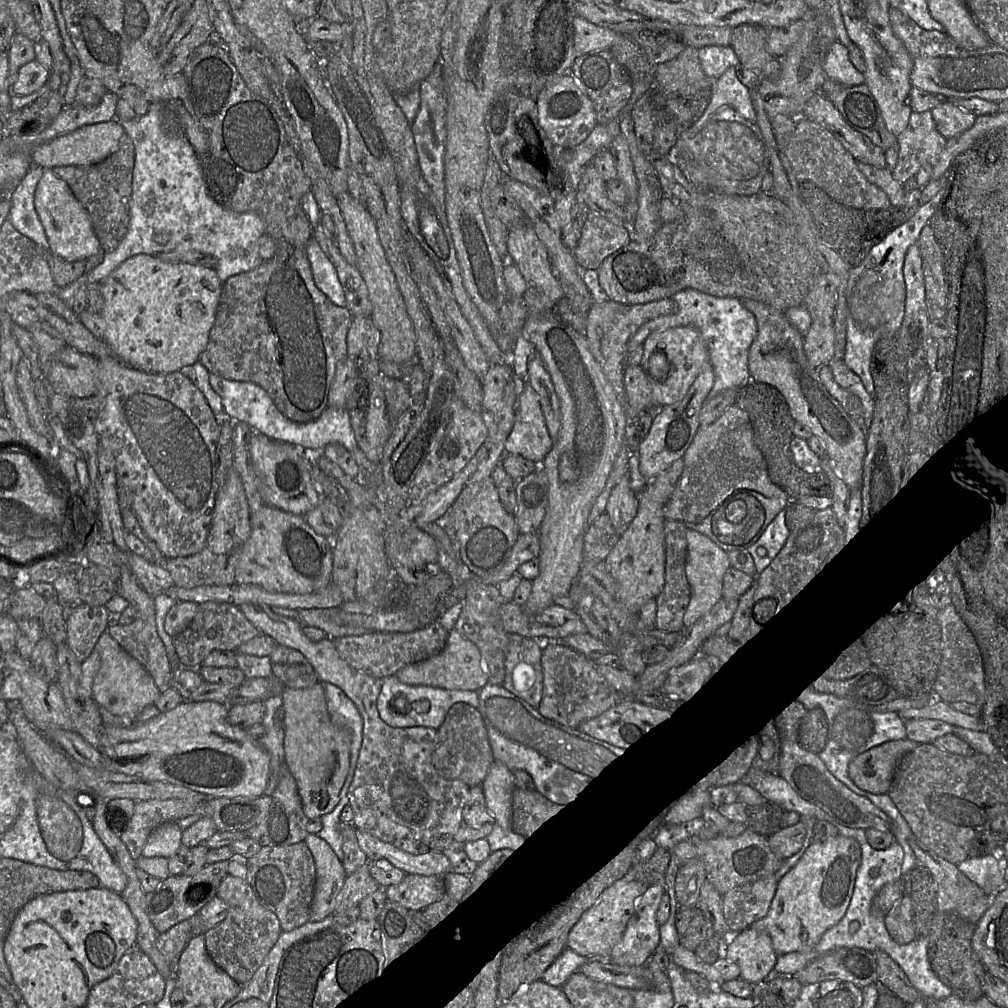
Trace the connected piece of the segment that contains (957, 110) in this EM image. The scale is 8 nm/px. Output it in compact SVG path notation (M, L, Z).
M949 100L931 110L939 132L948 140L970 129L977 118L972 112Z

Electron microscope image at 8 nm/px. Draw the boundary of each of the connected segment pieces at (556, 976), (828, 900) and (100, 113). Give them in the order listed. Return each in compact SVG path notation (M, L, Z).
M566 948L546 970L542 980L551 986L562 988L571 975L579 972L583 965L594 961L611 962L608 957L593 956L587 958L577 954L569 948Z
M838 834L824 842L812 842L798 862L780 879L768 914L750 927L769 934L778 956L813 949L822 935L844 916L853 894L860 863L861 848L853 838Z
M108 91L98 105L79 109L76 116L64 126L65 132L72 132L85 125L114 120L118 101L119 96L115 92Z

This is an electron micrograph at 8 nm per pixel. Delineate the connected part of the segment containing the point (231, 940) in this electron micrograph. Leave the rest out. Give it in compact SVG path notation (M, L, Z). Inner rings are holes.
M227 874L221 881L217 896L227 907L226 917L204 933L205 947L213 962L234 981L248 981L276 943L282 932L276 915L260 904L246 879Z

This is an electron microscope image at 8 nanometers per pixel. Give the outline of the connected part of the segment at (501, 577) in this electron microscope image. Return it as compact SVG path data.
M538 533L519 534L512 547L511 554L498 571L494 571L484 577L474 576L472 579L485 584L496 585L509 579L516 573L522 563L537 558L540 552L540 540Z

